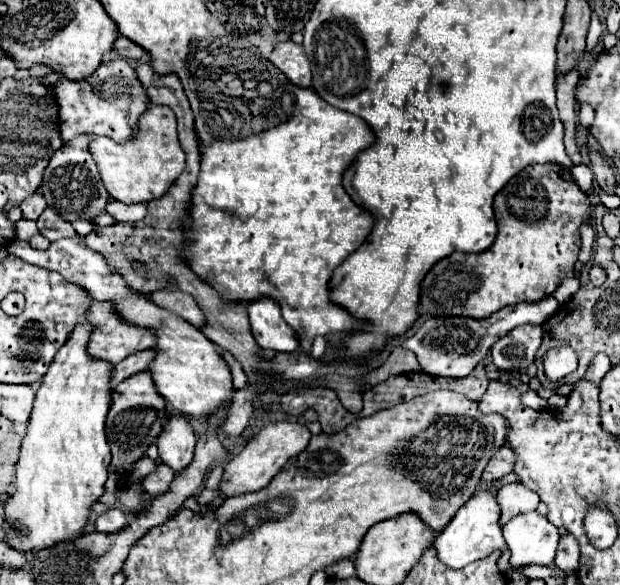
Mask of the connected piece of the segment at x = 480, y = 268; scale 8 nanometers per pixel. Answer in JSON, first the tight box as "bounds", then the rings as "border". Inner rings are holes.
{"bounds":[419,163,591,319],"border":[[[555,163],[529,165],[519,175],[515,175],[497,195],[495,195],[495,219],[497,219],[497,239],[493,245],[481,253],[451,253],[443,257],[421,281],[419,307],[421,313],[429,317],[473,317],[485,319],[487,315],[503,309],[505,305],[517,305],[523,301],[541,301],[563,283],[563,279],[573,277],[573,267],[581,249],[581,225],[591,219],[591,203],[587,193],[577,187],[571,173]]]}

